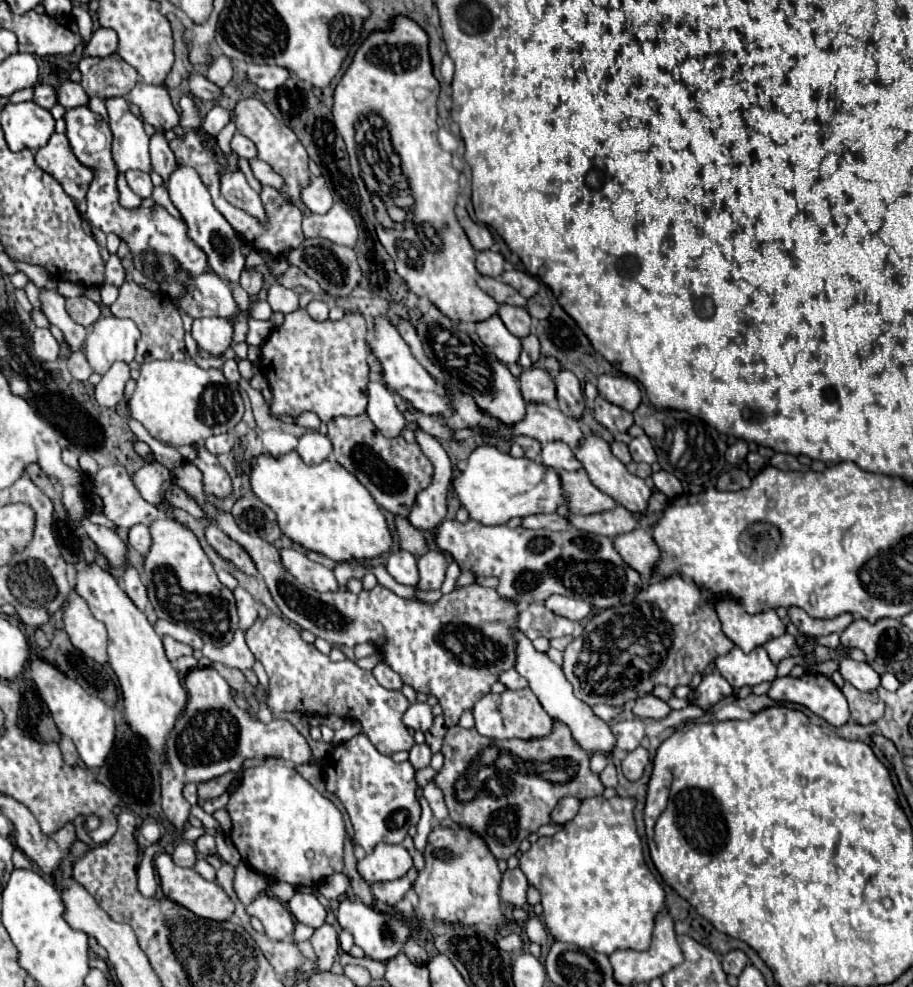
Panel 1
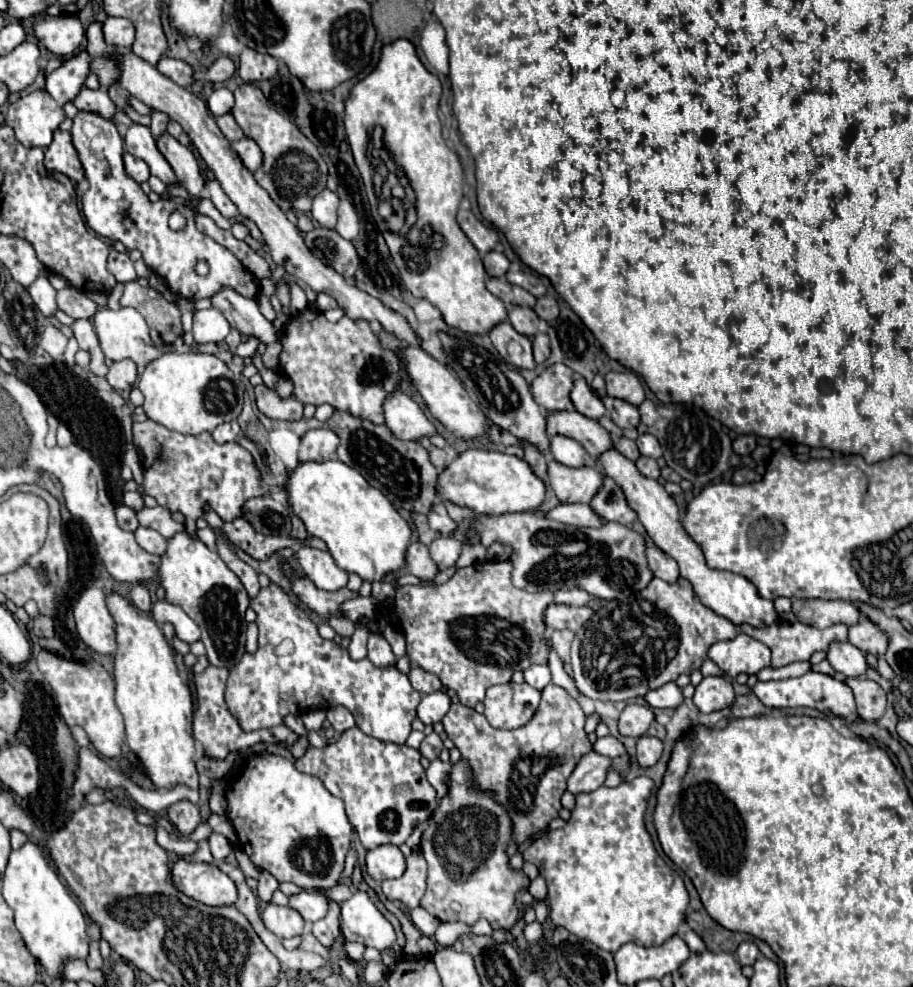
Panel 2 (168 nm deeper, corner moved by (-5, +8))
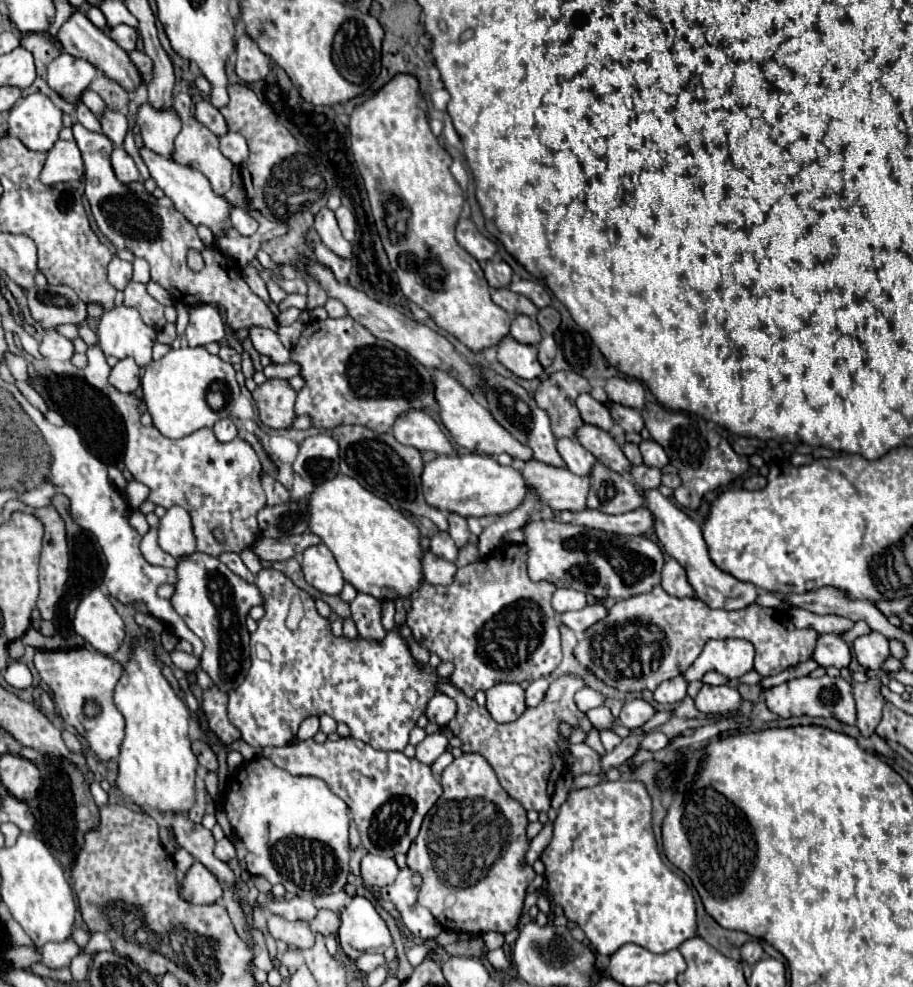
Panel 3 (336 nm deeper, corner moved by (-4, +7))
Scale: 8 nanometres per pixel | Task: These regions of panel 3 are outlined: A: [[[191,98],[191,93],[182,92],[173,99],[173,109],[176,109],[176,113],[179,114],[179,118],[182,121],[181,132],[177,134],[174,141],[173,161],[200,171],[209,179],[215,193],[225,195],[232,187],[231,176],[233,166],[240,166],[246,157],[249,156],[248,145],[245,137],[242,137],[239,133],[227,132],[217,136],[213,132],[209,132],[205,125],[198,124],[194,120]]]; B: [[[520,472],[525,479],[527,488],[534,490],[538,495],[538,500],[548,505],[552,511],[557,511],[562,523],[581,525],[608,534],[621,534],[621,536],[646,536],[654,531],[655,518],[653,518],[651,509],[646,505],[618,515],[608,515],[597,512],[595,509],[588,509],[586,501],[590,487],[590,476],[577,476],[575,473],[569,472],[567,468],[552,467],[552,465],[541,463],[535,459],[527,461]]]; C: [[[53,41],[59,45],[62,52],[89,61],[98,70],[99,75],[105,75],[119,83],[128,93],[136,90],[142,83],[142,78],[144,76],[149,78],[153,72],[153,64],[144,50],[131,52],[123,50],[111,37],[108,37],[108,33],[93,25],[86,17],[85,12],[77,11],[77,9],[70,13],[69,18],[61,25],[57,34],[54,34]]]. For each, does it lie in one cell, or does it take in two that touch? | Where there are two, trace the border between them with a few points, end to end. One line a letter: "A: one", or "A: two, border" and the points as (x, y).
A: two, border (218, 136), (218, 148), (234, 164)
B: two, border (586, 508), (582, 511), (563, 510), (559, 515)
C: two, border (128, 52), (128, 59), (142, 77)

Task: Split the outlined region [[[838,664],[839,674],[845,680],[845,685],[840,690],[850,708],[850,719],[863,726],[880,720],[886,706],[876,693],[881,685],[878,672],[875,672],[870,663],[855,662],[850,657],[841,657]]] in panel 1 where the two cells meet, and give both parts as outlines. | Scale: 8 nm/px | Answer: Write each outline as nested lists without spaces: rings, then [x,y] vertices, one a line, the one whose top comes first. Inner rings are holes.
[[[850,657],[838,659],[838,671],[845,683],[851,684],[857,690],[876,693],[881,685],[880,675],[875,672],[870,663],[855,662]]]
[[[848,683],[840,690],[843,691],[850,708],[850,719],[855,723],[865,726],[884,716],[886,706],[878,693],[863,692]]]

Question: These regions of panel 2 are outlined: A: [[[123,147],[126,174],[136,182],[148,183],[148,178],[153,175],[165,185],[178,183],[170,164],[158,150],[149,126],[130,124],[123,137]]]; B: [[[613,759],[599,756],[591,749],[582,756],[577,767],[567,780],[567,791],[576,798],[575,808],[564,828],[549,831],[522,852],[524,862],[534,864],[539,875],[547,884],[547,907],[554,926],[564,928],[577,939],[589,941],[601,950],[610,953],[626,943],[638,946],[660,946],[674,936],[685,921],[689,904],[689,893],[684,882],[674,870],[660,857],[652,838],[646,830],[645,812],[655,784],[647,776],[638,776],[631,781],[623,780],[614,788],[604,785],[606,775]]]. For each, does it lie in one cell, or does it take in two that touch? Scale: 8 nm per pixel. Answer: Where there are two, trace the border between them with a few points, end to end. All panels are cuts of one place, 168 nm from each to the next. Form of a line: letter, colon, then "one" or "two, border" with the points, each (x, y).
A: two, border (125, 153), (131, 153), (139, 157), (147, 165), (151, 174)
B: two, border (603, 785), (599, 785), (592, 791), (579, 793), (575, 797)

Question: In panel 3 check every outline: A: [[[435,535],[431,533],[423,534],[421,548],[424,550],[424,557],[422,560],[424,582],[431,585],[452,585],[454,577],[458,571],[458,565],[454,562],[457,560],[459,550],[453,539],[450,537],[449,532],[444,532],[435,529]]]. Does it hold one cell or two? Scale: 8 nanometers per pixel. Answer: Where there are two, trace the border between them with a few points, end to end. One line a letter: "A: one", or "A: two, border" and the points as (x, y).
A: two, border (430, 535), (429, 549), (437, 556), (453, 562)

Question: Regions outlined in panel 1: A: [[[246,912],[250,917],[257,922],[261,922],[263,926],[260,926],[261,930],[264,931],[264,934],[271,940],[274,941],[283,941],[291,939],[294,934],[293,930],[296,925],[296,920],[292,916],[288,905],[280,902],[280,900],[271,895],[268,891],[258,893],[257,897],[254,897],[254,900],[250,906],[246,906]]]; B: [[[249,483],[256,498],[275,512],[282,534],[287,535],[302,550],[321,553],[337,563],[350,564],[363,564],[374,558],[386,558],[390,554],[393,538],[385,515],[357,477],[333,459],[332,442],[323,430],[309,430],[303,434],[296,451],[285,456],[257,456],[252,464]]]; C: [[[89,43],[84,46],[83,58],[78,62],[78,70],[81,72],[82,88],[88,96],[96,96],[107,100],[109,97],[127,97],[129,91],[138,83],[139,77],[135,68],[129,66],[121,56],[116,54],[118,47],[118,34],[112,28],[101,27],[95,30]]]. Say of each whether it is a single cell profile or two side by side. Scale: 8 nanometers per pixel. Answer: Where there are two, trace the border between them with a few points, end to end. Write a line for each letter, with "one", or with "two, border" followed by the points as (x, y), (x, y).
A: one
B: two, border (296, 451), (300, 458), (308, 464), (318, 463), (331, 457)
C: two, border (115, 53), (105, 56), (84, 56)

